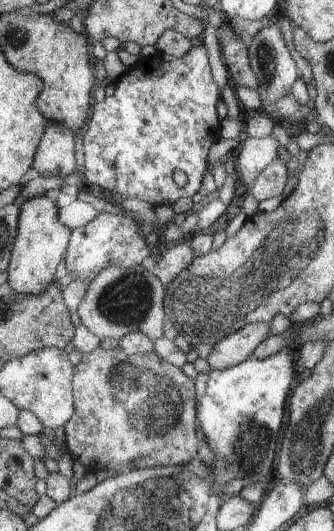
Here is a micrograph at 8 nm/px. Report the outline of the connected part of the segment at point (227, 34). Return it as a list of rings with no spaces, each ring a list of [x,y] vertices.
[[[224,23],[218,31],[221,57],[230,73],[230,81],[236,86],[244,85],[250,89],[257,89],[260,85],[252,71],[247,51],[248,42],[236,35],[228,23]]]

